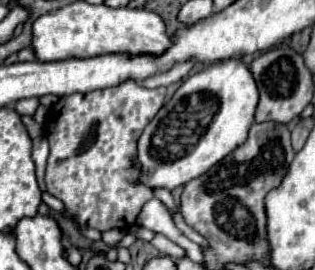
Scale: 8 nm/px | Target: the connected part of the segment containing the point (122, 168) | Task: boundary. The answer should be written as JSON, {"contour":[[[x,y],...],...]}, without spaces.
{"contour":[[[128,80],[120,86],[94,90],[88,94],[72,94],[60,98],[48,112],[48,144],[50,156],[46,164],[46,190],[64,202],[68,214],[78,226],[96,228],[100,232],[118,228],[126,230],[136,222],[142,206],[154,196],[146,184],[138,184],[140,166],[136,160],[136,142],[146,124],[164,106],[166,88],[142,88]]]}

